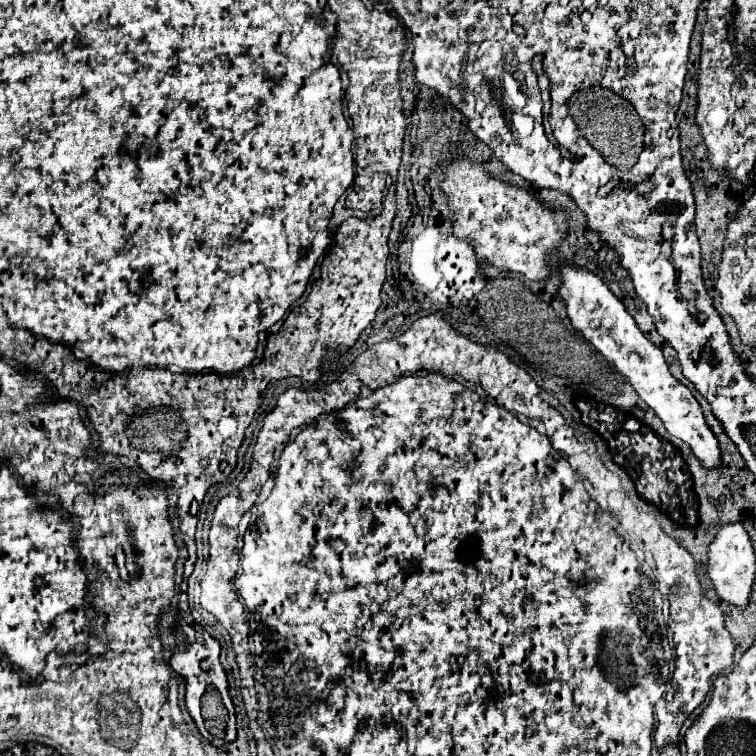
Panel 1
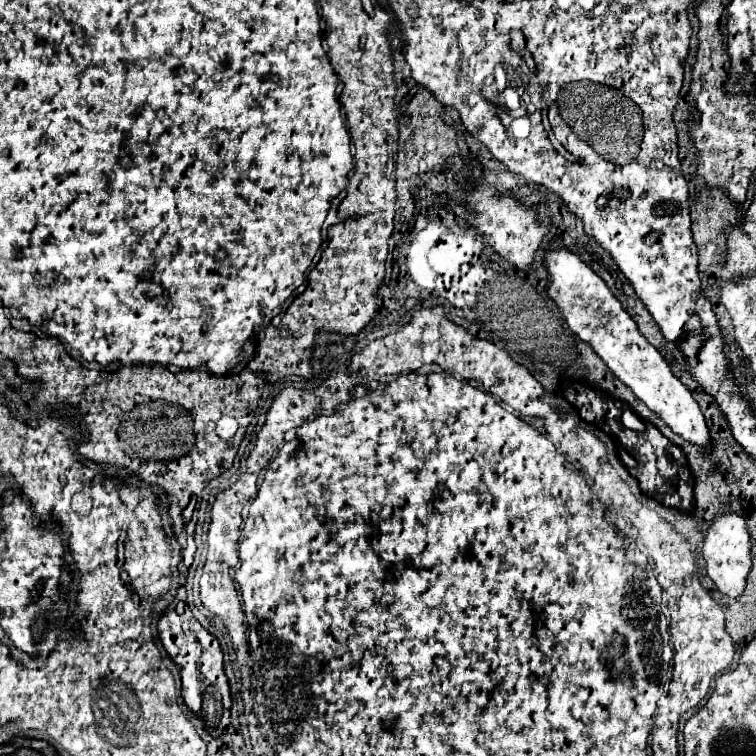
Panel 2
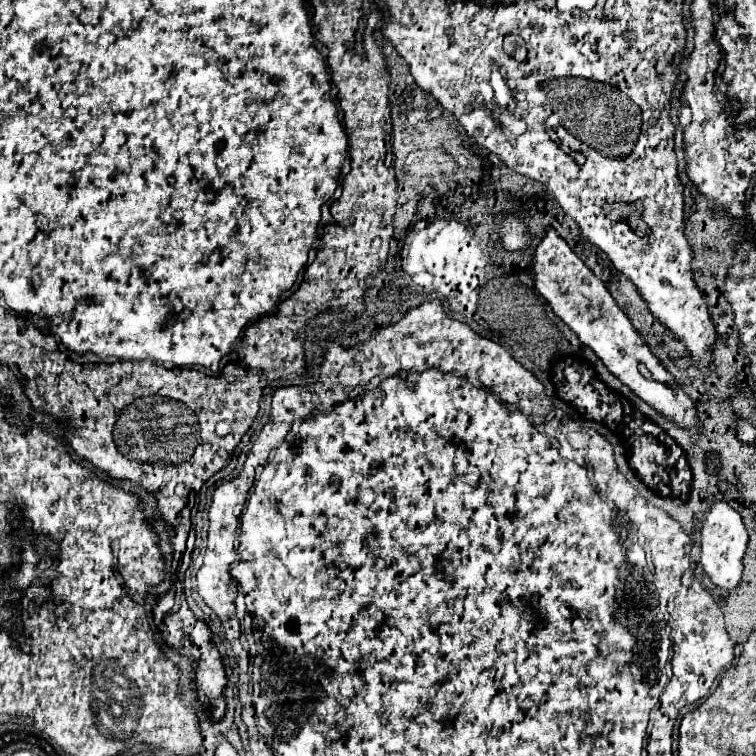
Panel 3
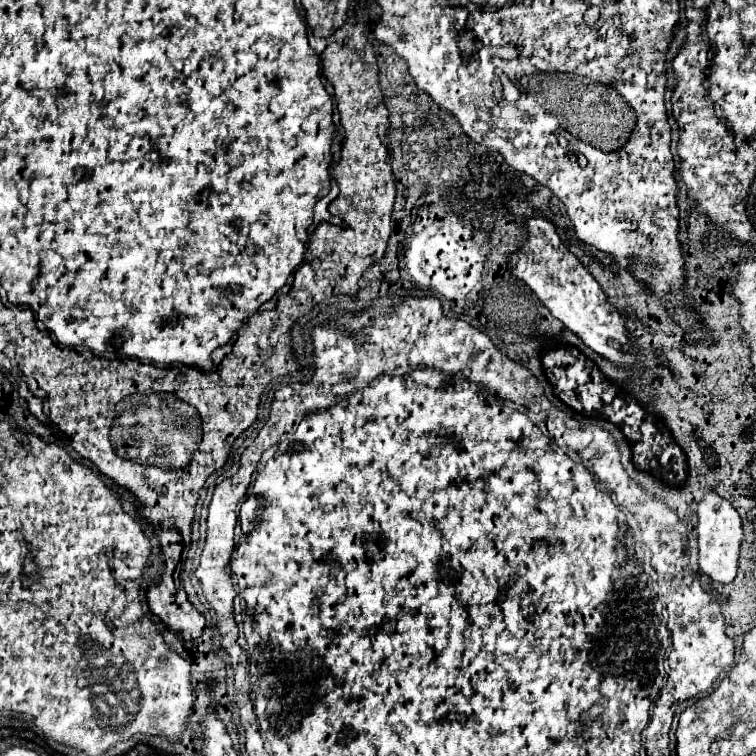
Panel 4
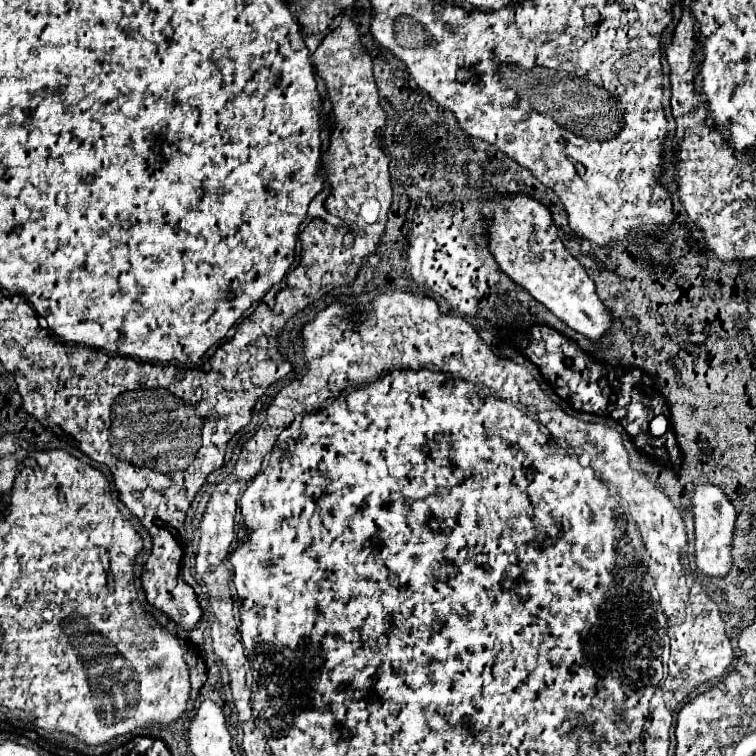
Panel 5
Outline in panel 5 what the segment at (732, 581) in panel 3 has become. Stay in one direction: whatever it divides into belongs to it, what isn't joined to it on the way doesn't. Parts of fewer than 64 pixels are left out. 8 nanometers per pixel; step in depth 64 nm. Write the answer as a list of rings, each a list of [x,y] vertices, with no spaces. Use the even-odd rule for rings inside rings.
[[[712,484],[696,486],[692,490],[692,512],[694,512],[694,528],[696,528],[696,568],[706,576],[726,576],[732,564],[730,556],[730,540],[736,520],[736,510],[732,502],[726,498],[726,494]]]

